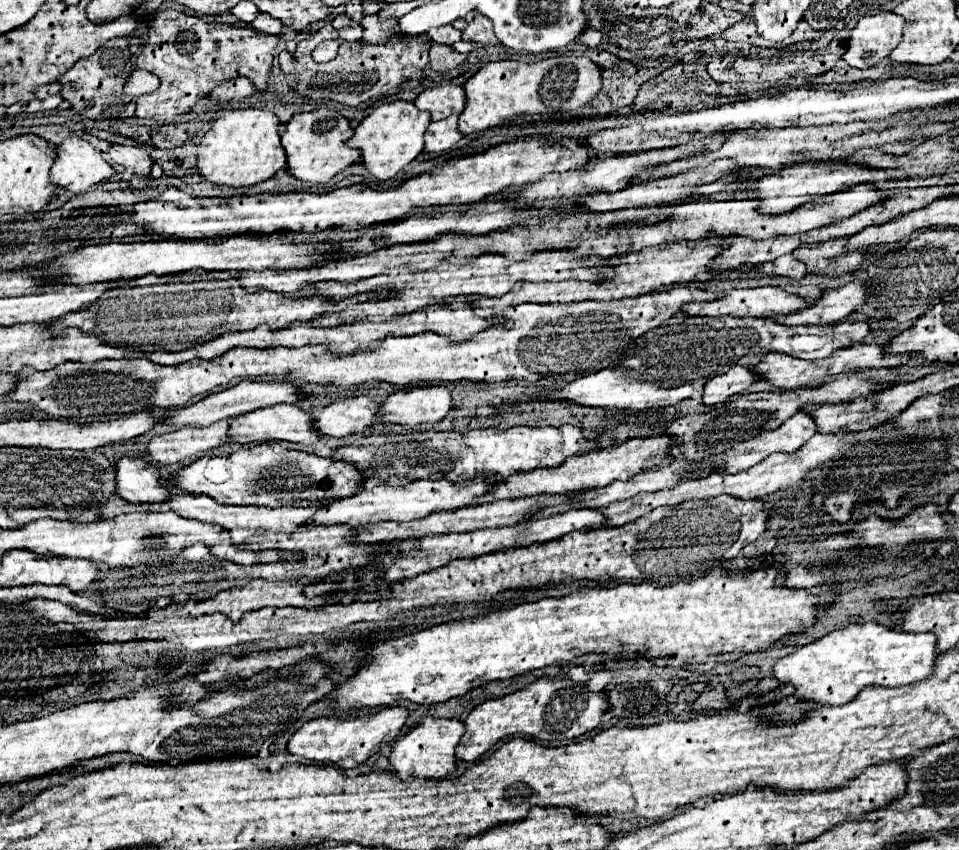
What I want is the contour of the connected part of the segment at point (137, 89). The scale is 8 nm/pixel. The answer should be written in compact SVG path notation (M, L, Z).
M135 70L131 74L131 78L125 82L123 90L125 90L125 94L141 96L141 94L147 94L147 92L157 90L157 86L159 86L159 78L157 76L147 74L145 70Z

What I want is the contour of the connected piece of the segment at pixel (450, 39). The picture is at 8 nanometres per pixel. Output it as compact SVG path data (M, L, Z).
M447 24L447 26L439 26L439 28L433 28L433 30L429 30L427 34L429 34L429 38L431 38L433 42L449 44L449 46L453 46L455 42L461 40L461 32L455 30L451 24Z

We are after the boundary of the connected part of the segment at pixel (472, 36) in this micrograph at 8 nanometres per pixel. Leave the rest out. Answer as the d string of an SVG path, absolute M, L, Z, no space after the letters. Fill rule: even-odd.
M477 14L471 20L471 24L463 30L463 40L473 40L473 42L483 44L483 46L497 44L497 36L493 34L493 24L483 14Z

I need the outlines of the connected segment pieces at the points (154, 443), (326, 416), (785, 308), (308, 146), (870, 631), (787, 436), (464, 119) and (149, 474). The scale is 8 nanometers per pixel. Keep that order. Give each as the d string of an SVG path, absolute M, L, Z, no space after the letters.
M229 420L213 422L205 428L187 426L169 434L151 438L147 452L159 464L175 464L187 458L201 458L213 452L213 448L223 446L229 436Z
M355 396L349 400L337 400L329 406L319 406L311 412L315 428L325 436L351 436L365 434L379 416L379 404L367 396Z
M777 286L729 290L723 298L713 302L693 302L683 308L689 316L777 316L805 310L811 300L789 294Z
M311 110L303 114L295 114L285 132L281 134L281 144L287 152L287 168L289 172L311 184L327 184L337 172L361 160L361 152L357 148L347 146L347 140L353 136L351 122L341 116L337 110Z
M865 622L829 632L827 636L781 658L775 664L775 676L783 682L791 682L797 698L839 706L851 702L869 684L903 686L929 678L935 672L935 658L937 636L933 632L909 634L875 622Z
M801 410L777 430L761 432L745 440L743 444L733 446L733 450L727 450L721 456L713 456L713 458L715 460L721 458L725 462L725 472L733 474L733 472L751 468L753 464L765 460L769 454L775 454L775 452L791 454L793 450L799 450L805 442L809 442L809 438L813 438L815 432L817 432L817 426L813 418Z
M551 58L551 60L541 60L533 64L517 62L517 60L497 60L485 64L475 76L471 76L465 82L465 92L467 92L467 104L465 110L459 116L459 128L463 134L485 130L499 126L507 118L513 118L517 114L547 114L547 116L561 116L565 112L577 110L583 104L591 102L597 92L601 90L601 70L597 70L597 64L591 62L589 58L577 58L569 60L567 66L561 64L561 58Z
M143 458L117 462L117 494L127 502L165 502L169 488L159 484L159 468Z

